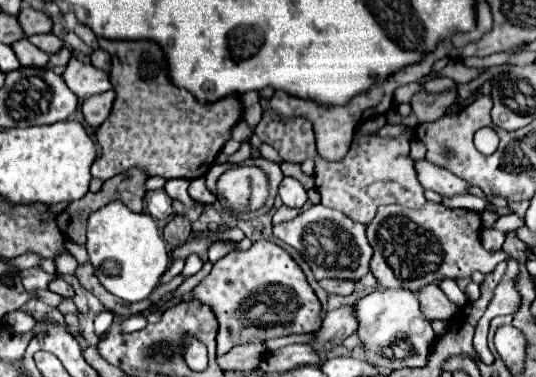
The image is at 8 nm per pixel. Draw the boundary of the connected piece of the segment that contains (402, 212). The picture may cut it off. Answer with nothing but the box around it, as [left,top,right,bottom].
[366,202,520,346]

